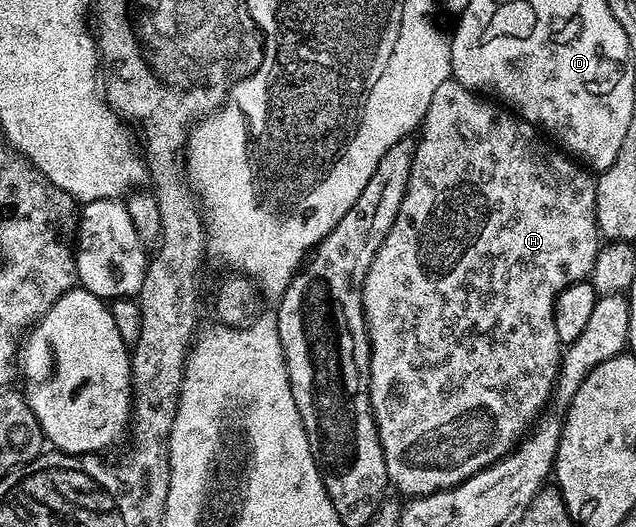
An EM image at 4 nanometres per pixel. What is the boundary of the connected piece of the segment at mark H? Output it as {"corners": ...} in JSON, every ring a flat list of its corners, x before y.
{"corners":[[452,77,443,81,439,89,435,89,435,97,431,97,431,105,427,105,427,113,419,127,417,152,411,161,403,205,399,209,395,225,391,227,391,233,385,238,372,262,363,287,363,309,365,324,369,326,371,353,367,376,369,400,373,405,373,416,377,422,389,482,394,488,398,487,405,497,445,491,448,487,467,481,484,467,498,463,504,455,516,448,526,432,534,426,538,416,544,412,541,410,545,403,547,407,550,402,557,372,563,362,563,345,559,341,559,333,555,333,553,312,557,298,559,293,563,293,563,289,573,283,588,280,599,256,596,196,594,176,584,166,574,162,568,154,558,150,533,124,525,122,508,109,502,109,496,102,468,91]]}

